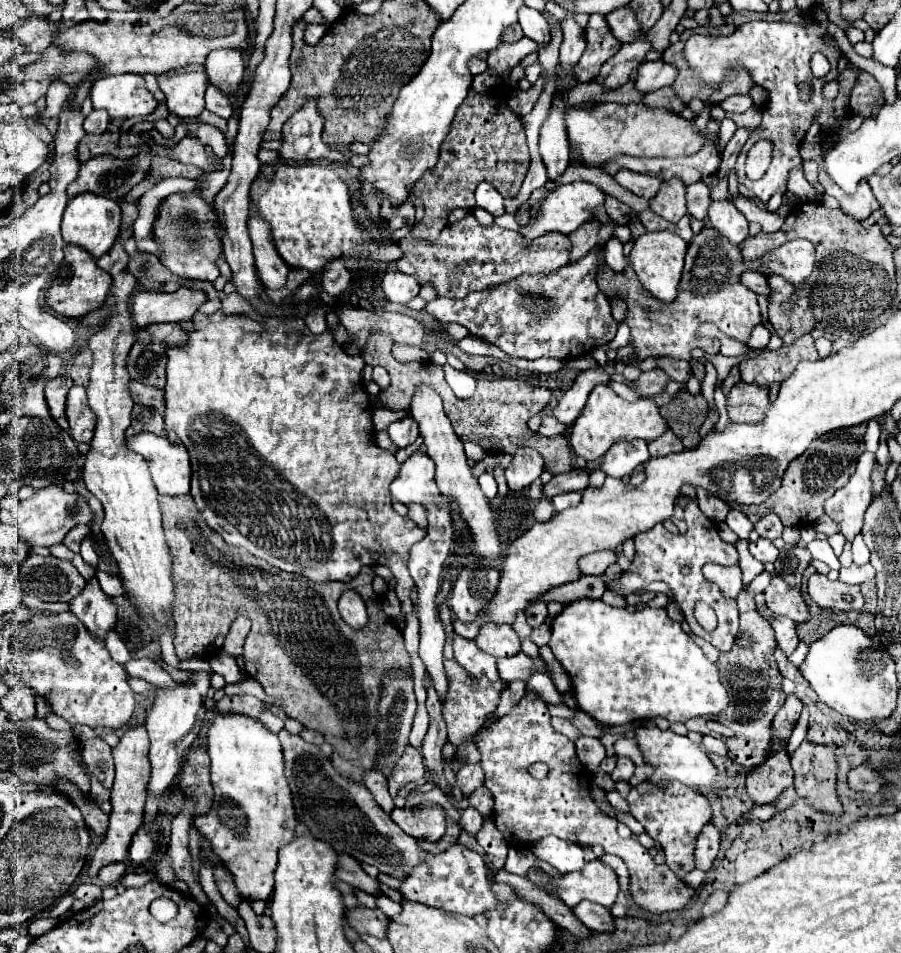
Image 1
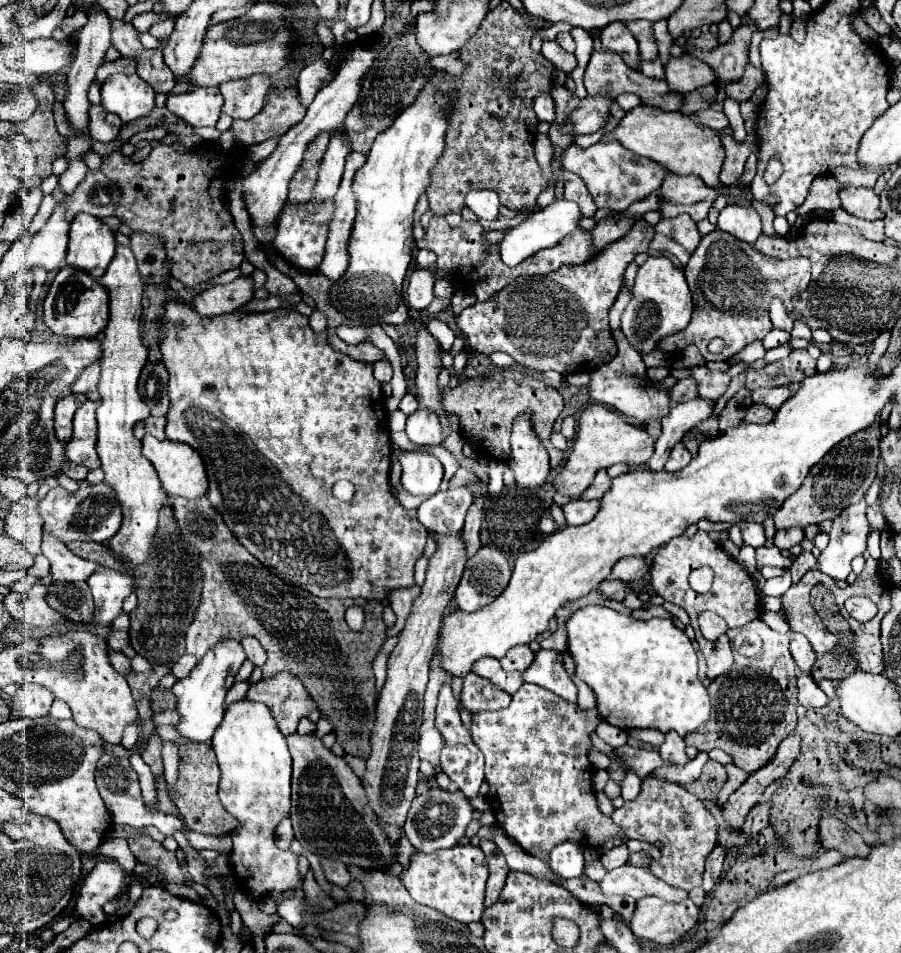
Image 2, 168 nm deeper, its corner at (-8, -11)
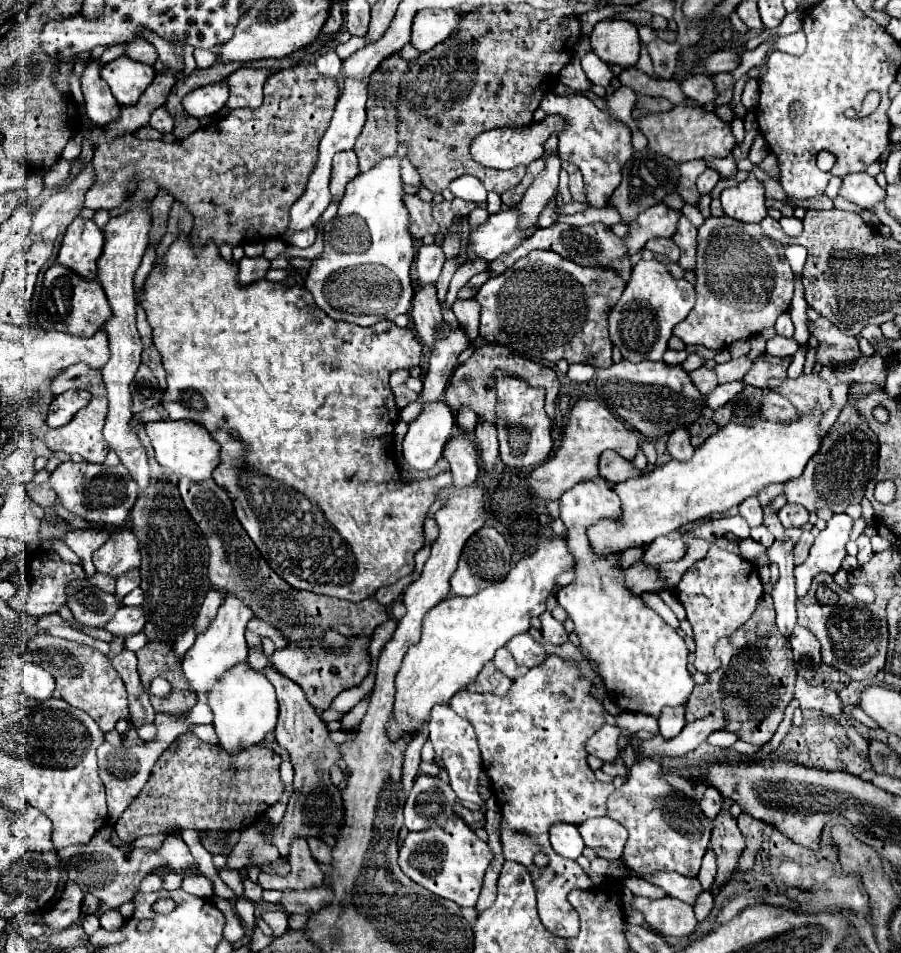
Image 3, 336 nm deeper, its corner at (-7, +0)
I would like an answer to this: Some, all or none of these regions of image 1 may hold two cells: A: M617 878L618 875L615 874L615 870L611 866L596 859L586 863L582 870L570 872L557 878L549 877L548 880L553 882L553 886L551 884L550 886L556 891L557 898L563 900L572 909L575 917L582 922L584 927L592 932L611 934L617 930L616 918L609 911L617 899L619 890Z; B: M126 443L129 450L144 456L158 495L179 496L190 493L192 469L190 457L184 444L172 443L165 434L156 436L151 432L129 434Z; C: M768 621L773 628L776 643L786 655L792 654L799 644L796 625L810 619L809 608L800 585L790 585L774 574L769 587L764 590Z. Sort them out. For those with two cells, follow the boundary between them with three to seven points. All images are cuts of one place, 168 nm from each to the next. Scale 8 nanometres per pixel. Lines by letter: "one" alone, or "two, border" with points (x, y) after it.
A: two, border (571, 908), (583, 899), (587, 899), (604, 905), (608, 909)
B: one
C: two, border (769, 614), (785, 615), (796, 624)

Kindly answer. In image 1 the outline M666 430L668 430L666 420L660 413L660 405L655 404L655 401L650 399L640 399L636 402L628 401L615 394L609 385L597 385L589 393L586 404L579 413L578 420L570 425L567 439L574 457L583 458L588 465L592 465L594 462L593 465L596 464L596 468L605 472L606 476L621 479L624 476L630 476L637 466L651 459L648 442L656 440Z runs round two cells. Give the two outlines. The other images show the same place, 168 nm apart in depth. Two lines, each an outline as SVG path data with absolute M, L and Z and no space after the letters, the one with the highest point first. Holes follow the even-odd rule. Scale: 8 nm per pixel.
M597 385L589 393L578 420L570 425L567 439L574 457L583 458L588 465L592 465L592 462L595 465L616 442L642 439L648 443L662 436L666 430L668 430L666 420L660 413L660 405L655 404L655 401L650 399L628 401L615 394L609 385Z
M642 439L616 442L610 450L597 462L596 468L605 472L606 476L623 478L630 476L635 468L651 459L648 443Z

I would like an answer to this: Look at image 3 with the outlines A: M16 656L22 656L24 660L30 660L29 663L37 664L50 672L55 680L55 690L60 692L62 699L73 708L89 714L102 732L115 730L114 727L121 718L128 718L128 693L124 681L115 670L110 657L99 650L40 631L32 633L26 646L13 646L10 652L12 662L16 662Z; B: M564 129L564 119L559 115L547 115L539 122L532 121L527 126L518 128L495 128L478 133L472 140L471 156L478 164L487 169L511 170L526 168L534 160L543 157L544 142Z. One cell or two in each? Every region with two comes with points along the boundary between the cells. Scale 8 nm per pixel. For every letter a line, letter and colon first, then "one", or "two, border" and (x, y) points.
A: one
B: one

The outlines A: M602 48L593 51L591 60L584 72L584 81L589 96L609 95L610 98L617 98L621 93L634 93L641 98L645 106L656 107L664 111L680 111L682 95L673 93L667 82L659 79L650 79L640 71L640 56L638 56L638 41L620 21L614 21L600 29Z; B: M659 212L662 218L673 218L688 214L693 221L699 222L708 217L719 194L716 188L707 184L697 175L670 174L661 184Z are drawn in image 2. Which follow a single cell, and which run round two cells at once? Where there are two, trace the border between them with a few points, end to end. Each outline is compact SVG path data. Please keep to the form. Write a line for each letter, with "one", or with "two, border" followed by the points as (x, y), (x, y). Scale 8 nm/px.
A: two, border (602, 48), (610, 48), (626, 64), (639, 70)
B: one

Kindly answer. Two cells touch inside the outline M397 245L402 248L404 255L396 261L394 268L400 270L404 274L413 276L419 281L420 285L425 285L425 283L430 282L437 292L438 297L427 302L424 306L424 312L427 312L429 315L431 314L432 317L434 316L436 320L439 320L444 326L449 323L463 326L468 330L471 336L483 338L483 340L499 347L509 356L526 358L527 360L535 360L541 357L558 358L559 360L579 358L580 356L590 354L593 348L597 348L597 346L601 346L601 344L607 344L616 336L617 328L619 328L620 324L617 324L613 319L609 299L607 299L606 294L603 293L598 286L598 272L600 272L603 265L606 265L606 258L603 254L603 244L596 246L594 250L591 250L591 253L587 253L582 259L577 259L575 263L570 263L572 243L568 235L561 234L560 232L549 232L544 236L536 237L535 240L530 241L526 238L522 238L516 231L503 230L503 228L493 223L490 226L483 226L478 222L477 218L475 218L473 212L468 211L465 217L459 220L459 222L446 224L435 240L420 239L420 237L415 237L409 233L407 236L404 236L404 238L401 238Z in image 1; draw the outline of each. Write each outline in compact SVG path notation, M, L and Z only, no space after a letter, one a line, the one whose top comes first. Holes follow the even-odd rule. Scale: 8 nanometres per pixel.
M472 211L459 222L446 224L435 240L420 239L409 233L397 245L404 255L396 261L394 268L413 276L420 285L430 282L438 297L453 299L510 282L519 275L551 275L570 263L572 248L568 235L560 232L549 232L530 241L516 231L503 230L493 223L483 226Z
M600 244L582 259L565 264L551 275L519 275L518 279L471 292L462 299L437 297L427 302L424 312L434 316L444 326L449 323L463 326L471 336L483 338L499 347L505 354L516 358L535 360L548 357L565 360L585 356L590 354L593 348L613 340L620 325L611 315L609 299L598 286L598 272L606 265L603 251L604 245Z

